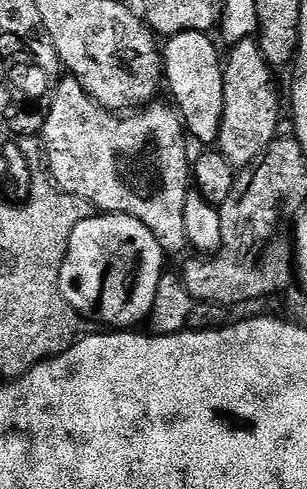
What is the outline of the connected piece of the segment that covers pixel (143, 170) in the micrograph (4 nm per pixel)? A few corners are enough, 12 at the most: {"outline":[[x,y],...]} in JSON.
{"outline":[[71,77],[42,140],[52,180],[188,247],[189,136],[153,101],[110,113]]}

